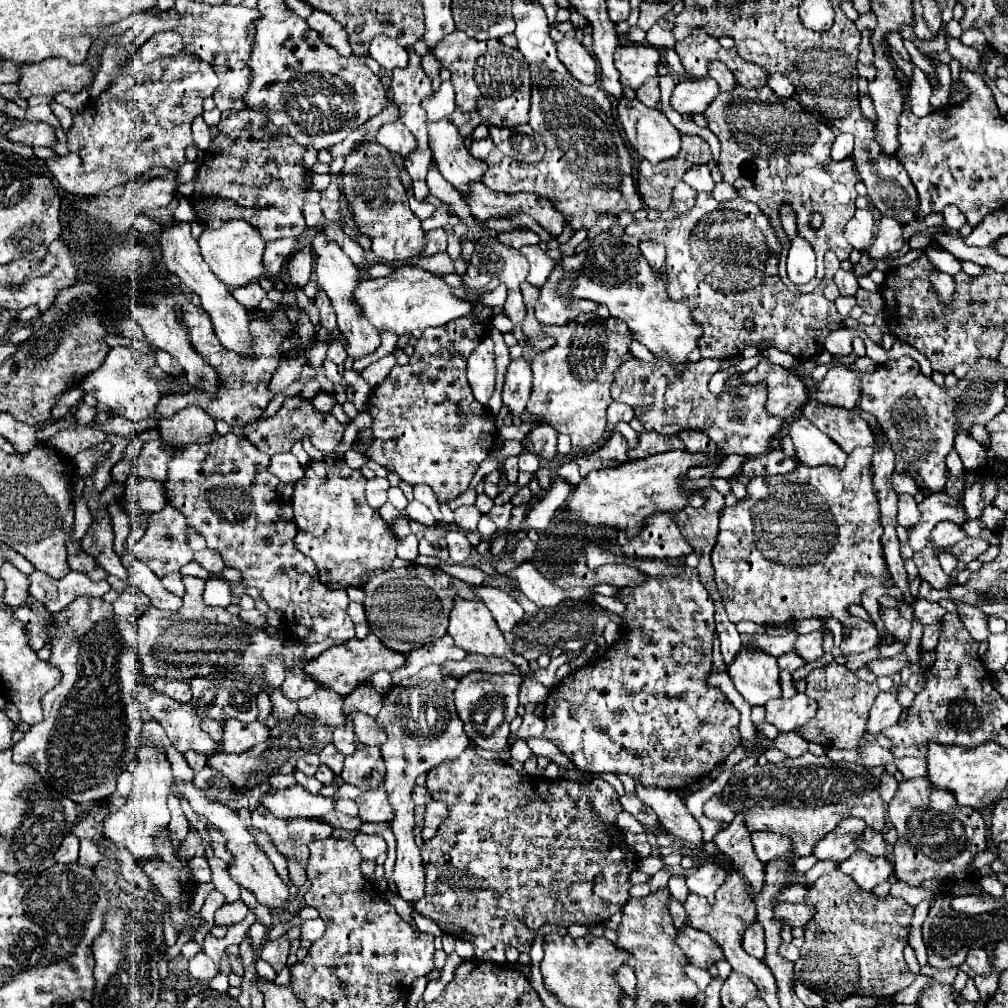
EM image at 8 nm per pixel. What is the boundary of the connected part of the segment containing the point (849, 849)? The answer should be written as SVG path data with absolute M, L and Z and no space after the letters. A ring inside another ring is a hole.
M843 819L831 833L827 833L823 839L819 839L813 847L813 855L821 861L829 859L835 863L841 863L845 859L849 859L857 847L853 843L853 839L865 831L865 821L863 819Z

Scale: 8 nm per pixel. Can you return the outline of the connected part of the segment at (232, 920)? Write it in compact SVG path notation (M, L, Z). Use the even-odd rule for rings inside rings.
M239 899L235 903L225 903L217 913L215 913L215 925L221 925L221 927L229 927L229 925L235 925L239 921L243 921L243 917L247 915L247 905Z

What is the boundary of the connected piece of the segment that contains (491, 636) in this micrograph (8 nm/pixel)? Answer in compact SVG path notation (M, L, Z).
M455 597L455 605L453 605L451 615L449 615L449 635L455 639L455 645L465 649L467 653L479 653L479 655L485 655L485 657L503 657L517 665L525 678L535 679L528 660L522 655L515 655L511 651L507 641L503 639L499 627L495 625L495 619L491 617L491 611L487 607L483 607L479 601Z

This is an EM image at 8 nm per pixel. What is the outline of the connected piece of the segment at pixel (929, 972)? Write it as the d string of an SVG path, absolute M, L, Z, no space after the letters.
M926 965L921 968L920 973L934 978L941 983L952 984L958 972L958 967L951 967L945 970L933 969L930 965Z

